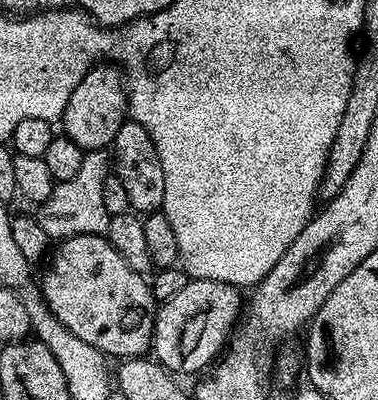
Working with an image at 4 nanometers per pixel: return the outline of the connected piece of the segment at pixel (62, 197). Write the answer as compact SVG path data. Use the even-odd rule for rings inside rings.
M106 149L89 151L75 177L60 181L53 187L53 192L37 210L40 226L51 240L62 240L79 234L106 235L110 218L104 208L103 182L111 175L112 159Z

